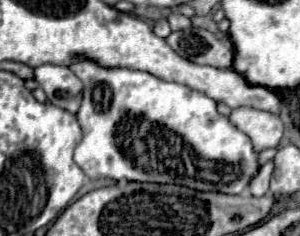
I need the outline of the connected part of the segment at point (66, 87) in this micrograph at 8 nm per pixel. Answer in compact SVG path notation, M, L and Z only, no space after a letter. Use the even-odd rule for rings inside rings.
M41 65L33 69L33 79L45 91L49 103L75 113L79 109L79 79L63 65Z

